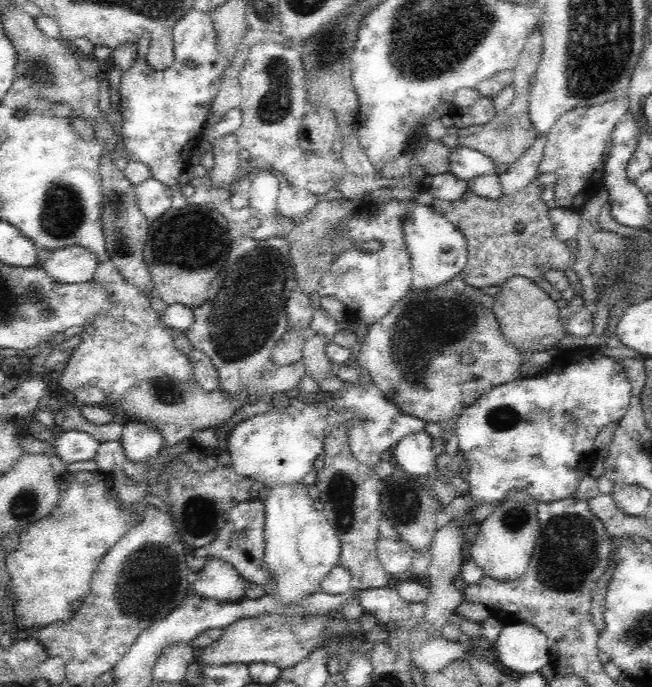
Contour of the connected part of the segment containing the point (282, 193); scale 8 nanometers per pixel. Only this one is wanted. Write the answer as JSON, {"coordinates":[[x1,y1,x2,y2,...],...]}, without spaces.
{"coordinates":[[277,174,277,179,279,180,279,194,276,200,276,215,298,220,314,208,318,202,316,195,305,189,293,188,292,184,289,184,280,174]]}

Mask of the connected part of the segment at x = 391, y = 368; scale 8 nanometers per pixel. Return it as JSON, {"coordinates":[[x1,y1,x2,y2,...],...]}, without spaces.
{"coordinates":[[459,274,428,291,410,289,386,316,368,327,364,340,356,348,357,367,369,373,378,389,403,414,440,426,443,453,449,456,457,454,459,450,456,424,461,412,492,388,520,377,523,352,512,343,507,343,500,335,492,298,492,295,485,294,482,289,466,284]]}

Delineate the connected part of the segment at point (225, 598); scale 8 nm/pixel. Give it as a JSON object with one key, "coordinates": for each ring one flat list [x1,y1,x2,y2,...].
{"coordinates":[[208,555,204,566,197,571,191,593,221,603,236,602,245,597,244,577,230,563]]}

